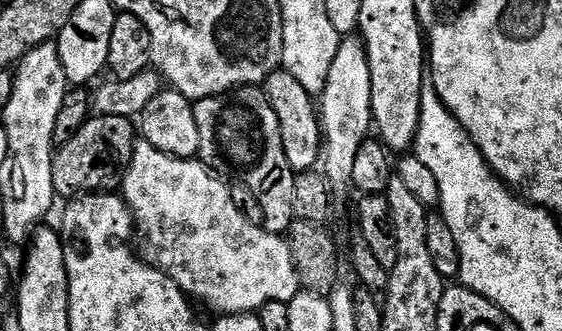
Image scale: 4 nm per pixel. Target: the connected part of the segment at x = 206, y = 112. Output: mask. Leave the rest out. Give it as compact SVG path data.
M261 86L239 87L226 95L213 95L207 99L199 99L194 103L196 125L200 129L200 149L197 158L211 168L231 167L246 182L246 187L258 198L262 206L262 215L266 230L275 233L286 233L293 226L294 213L294 176L288 157L284 153L284 141L280 137L280 121L276 117L276 109L268 101L265 90Z

